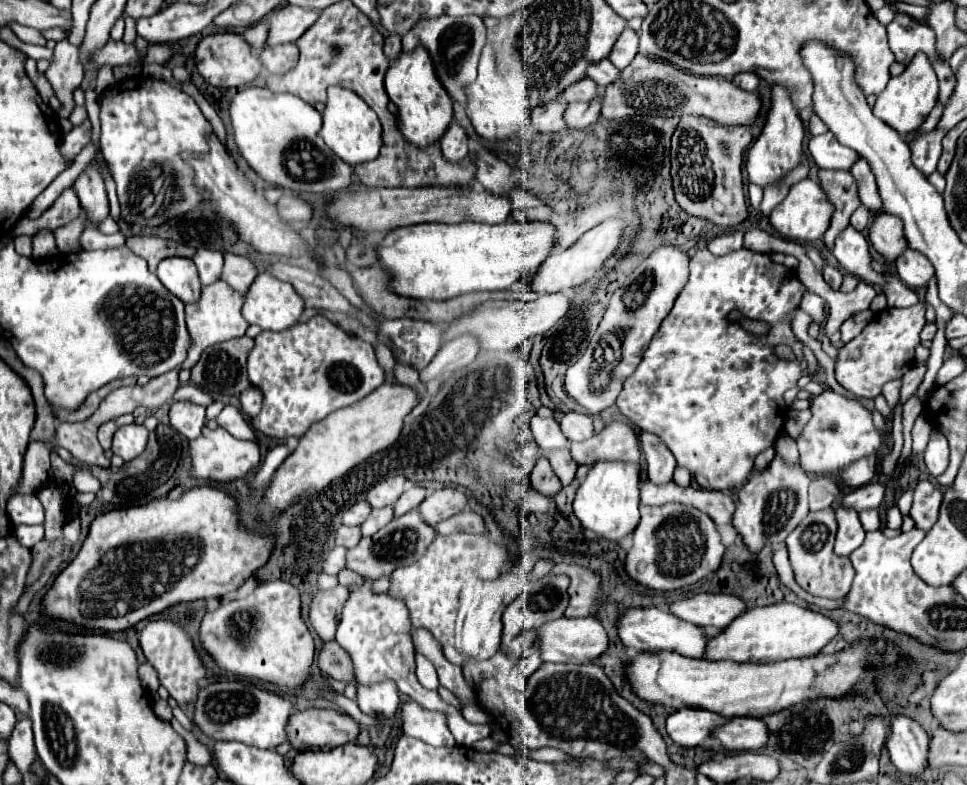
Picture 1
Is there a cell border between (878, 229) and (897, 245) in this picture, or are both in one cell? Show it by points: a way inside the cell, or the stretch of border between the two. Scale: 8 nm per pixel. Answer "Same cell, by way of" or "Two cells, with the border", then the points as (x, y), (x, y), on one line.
Same cell, by way of (888, 236)

